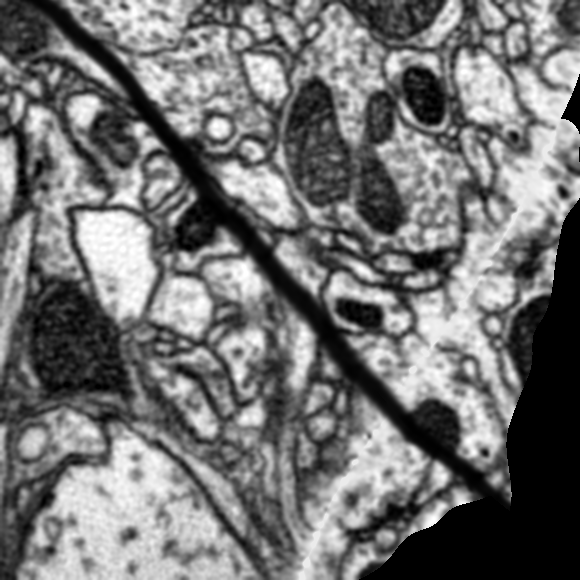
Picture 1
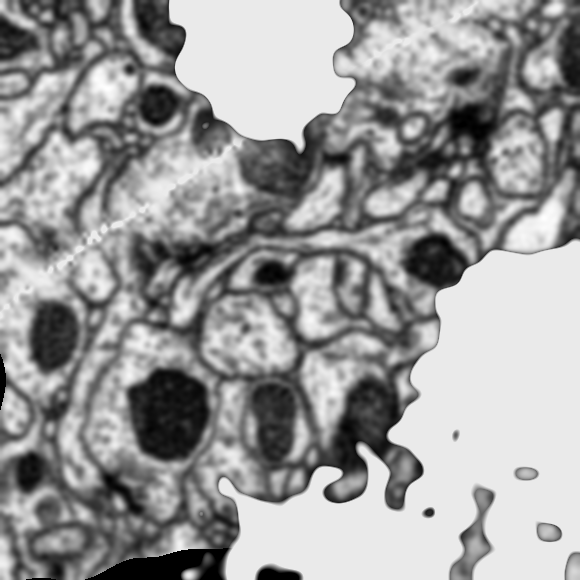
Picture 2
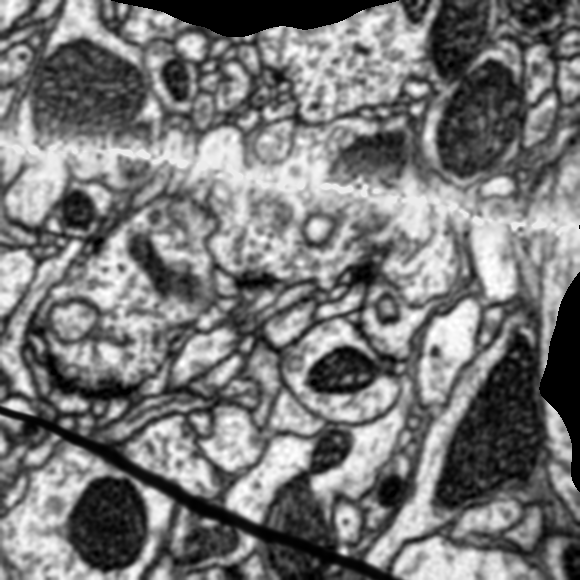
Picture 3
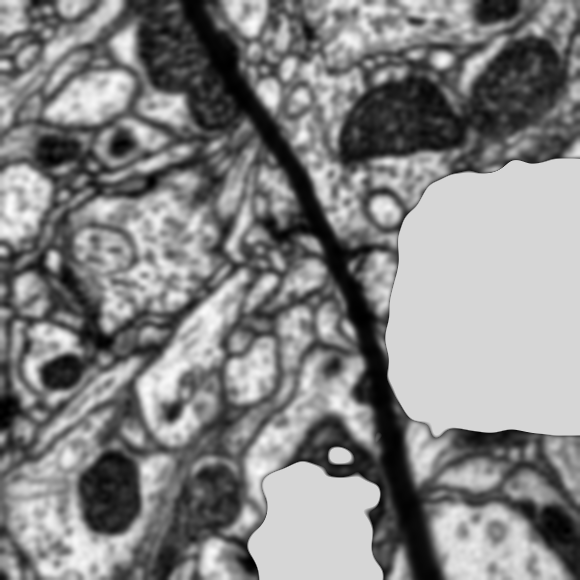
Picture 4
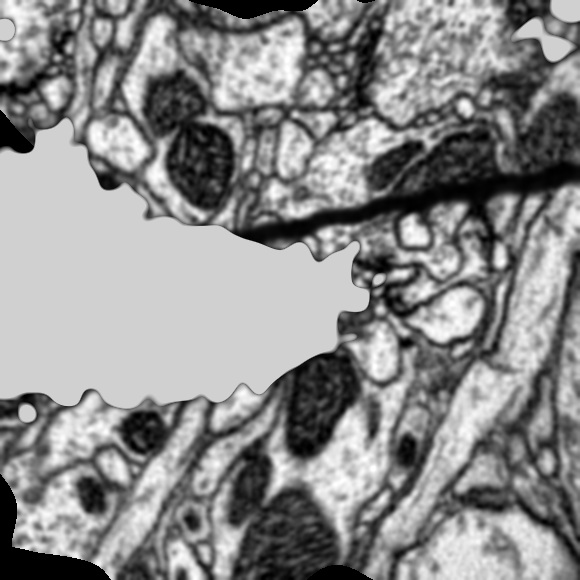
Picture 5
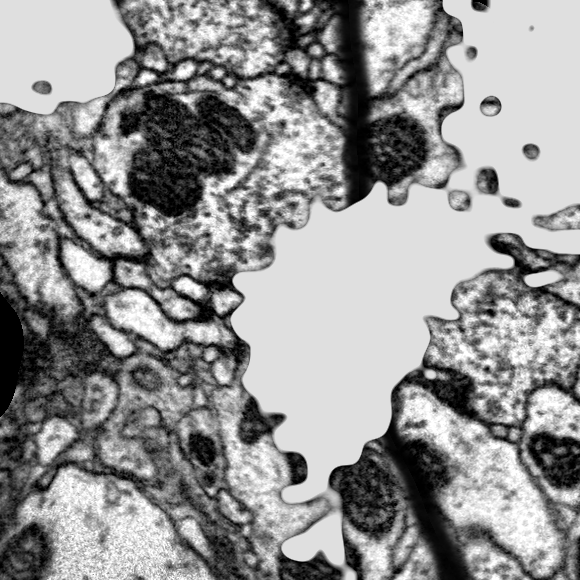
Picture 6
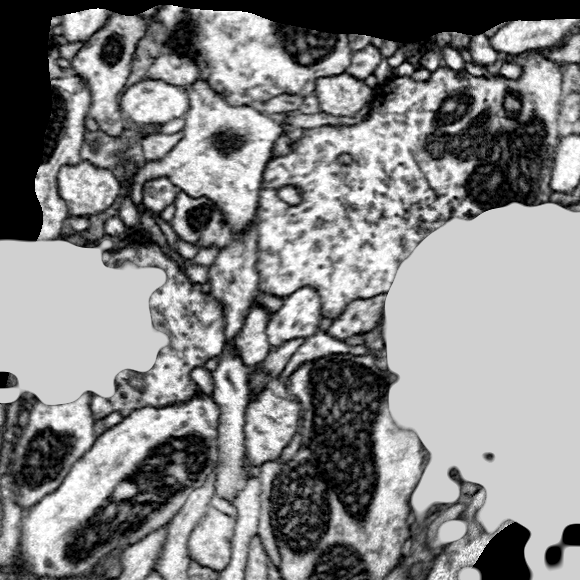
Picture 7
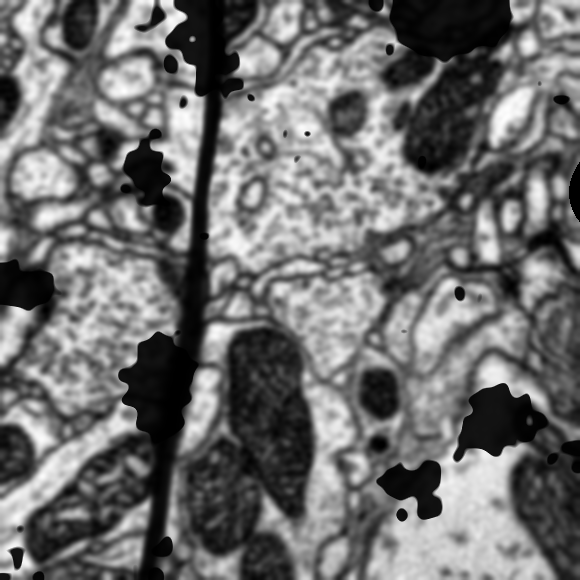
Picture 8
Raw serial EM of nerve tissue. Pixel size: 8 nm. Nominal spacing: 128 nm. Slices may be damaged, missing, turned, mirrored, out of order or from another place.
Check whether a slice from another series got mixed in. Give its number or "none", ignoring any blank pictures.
none

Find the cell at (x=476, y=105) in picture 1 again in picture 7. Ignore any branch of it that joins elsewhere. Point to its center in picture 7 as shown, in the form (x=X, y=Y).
(x=153, y=102)

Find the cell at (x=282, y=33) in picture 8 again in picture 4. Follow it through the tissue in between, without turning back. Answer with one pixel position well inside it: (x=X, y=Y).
(x=288, y=70)

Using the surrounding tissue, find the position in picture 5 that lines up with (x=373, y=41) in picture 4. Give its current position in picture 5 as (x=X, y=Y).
(x=438, y=103)

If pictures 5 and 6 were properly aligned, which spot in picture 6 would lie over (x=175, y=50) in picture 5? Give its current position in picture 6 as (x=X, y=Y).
(x=427, y=43)

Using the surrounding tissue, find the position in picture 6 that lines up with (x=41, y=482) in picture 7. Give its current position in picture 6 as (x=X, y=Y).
(x=574, y=501)

